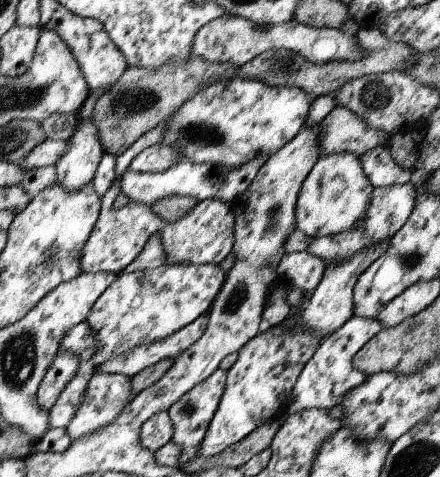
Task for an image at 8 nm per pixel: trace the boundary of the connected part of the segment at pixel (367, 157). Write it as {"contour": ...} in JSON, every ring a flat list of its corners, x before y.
{"contour":[[390,142,380,143,359,156,364,174,373,187,401,185,411,180,411,169,405,169,390,155]]}

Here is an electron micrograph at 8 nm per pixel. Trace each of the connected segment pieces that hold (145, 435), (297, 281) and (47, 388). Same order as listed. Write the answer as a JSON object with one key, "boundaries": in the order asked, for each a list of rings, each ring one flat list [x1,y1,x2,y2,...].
{"boundaries":[[[160,411,143,422,139,435,142,446,155,453,171,440,173,434,174,425,169,411]],[[307,250,285,253,276,268,276,274,288,277,296,288,312,292,323,277,326,262]],[[57,351,52,366,46,371,37,390,37,403,49,411,65,386,74,378,81,360,70,351]]]}

